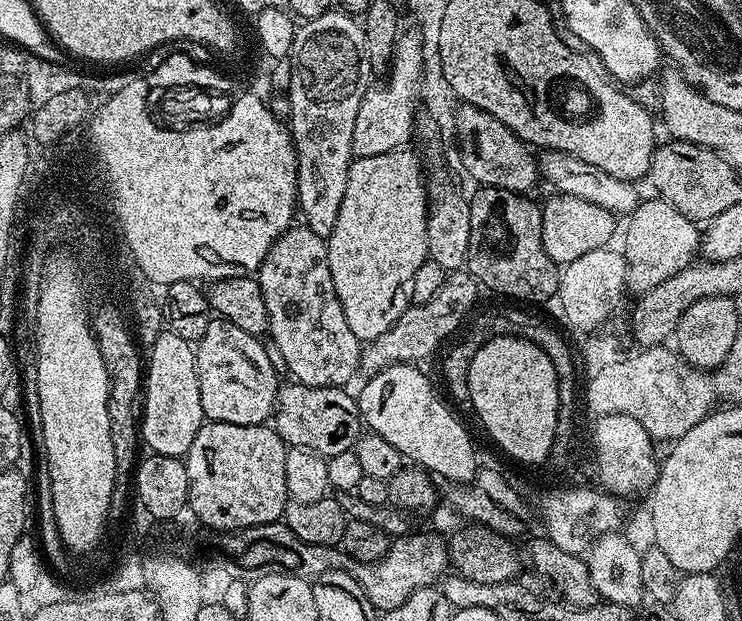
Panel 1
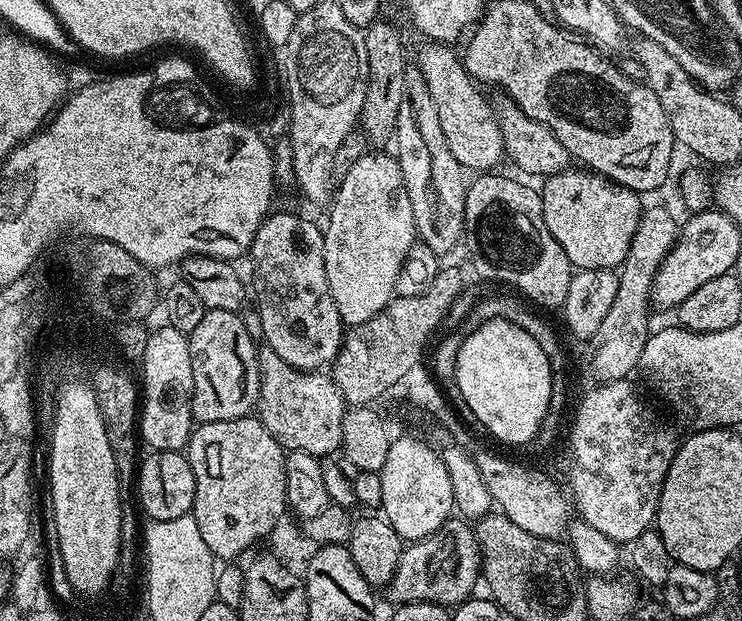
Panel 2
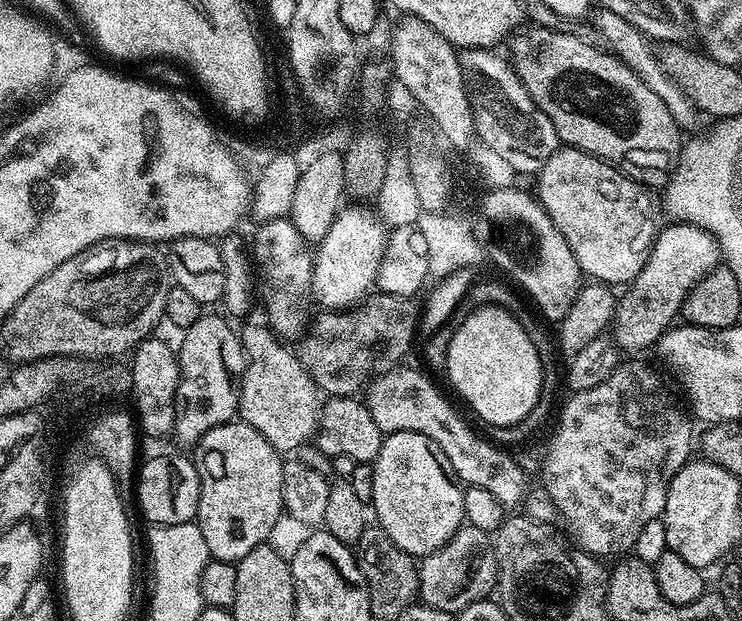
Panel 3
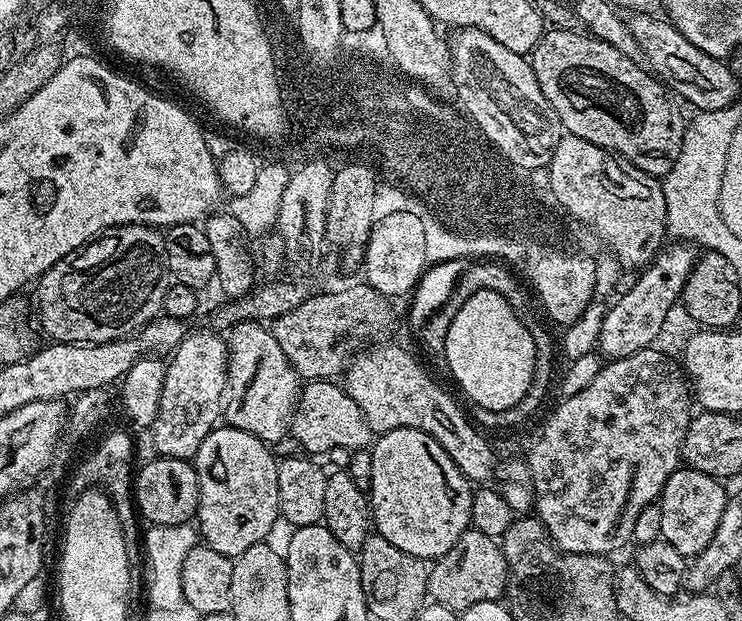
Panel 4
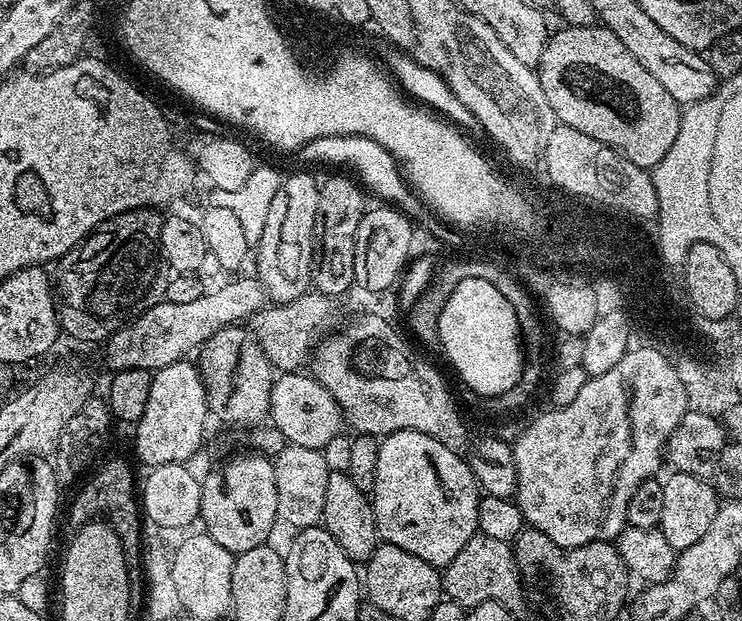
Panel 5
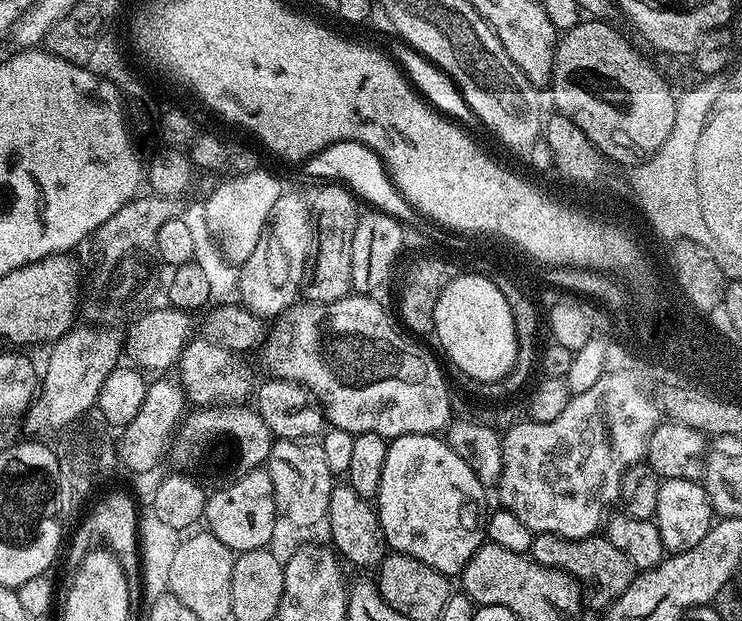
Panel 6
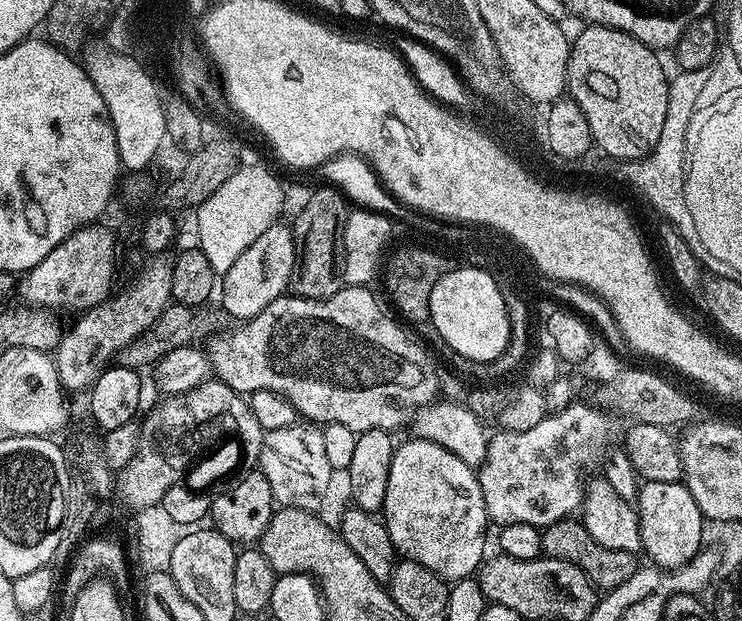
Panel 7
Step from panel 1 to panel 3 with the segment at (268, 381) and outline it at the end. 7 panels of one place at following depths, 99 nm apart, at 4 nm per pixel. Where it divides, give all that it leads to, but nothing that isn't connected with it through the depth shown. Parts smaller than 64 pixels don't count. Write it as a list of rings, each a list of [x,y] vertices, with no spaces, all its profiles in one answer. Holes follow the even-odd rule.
[[[201,314],[194,326],[183,329],[178,344],[180,385],[176,391],[175,439],[195,445],[212,428],[227,424],[238,412],[238,384],[232,372],[243,374],[248,365],[237,329],[223,315]]]

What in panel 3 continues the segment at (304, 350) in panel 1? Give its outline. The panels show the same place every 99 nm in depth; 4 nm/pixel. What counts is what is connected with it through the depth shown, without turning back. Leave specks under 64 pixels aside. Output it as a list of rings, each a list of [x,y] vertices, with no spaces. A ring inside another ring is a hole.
[[[291,219],[266,220],[259,227],[252,242],[250,238],[250,255],[258,281],[258,300],[264,303],[264,312],[268,315],[266,323],[281,341],[299,341],[314,320],[313,249],[292,225]]]

